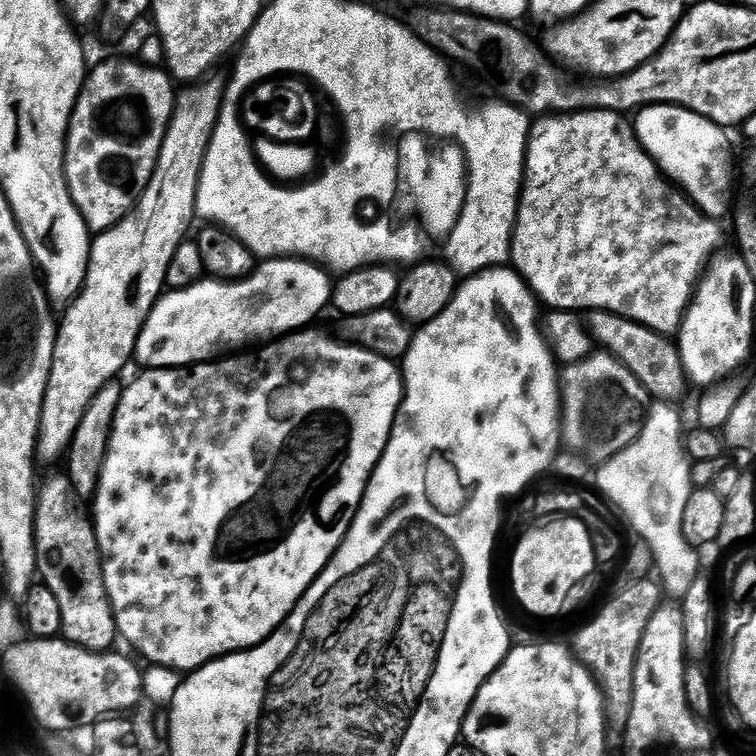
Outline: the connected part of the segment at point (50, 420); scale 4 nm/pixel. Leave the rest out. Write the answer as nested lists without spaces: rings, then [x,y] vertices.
[[[208,84],[205,88],[196,88],[200,86],[184,86],[179,89],[176,97],[176,106],[172,109],[172,120],[168,124],[168,133],[164,135],[164,141],[160,147],[160,158],[158,167],[154,170],[154,174],[148,183],[148,192],[136,201],[136,207],[107,232],[99,233],[92,240],[92,254],[88,258],[88,273],[84,279],[84,286],[80,289],[75,300],[67,305],[68,313],[64,316],[64,321],[60,320],[58,324],[58,331],[56,333],[56,344],[53,346],[53,365],[50,366],[50,374],[47,388],[42,395],[42,403],[40,405],[40,435],[36,437],[36,454],[41,461],[56,460],[67,453],[74,434],[78,430],[78,426],[82,422],[82,418],[86,414],[86,410],[90,406],[90,402],[94,398],[94,394],[98,394],[98,390],[102,390],[102,386],[106,386],[106,382],[117,379],[121,374],[120,371],[127,366],[128,360],[133,359],[136,351],[136,343],[140,337],[140,332],[144,328],[144,323],[147,322],[148,316],[152,313],[152,307],[156,305],[157,300],[160,299],[162,293],[165,291],[166,285],[164,279],[166,278],[166,270],[170,266],[170,258],[174,258],[174,254],[178,250],[178,246],[185,243],[188,232],[188,227],[192,224],[192,215],[197,215],[198,209],[196,207],[196,194],[200,190],[200,172],[204,168],[204,162],[208,159],[208,149],[212,142],[212,135],[216,129],[216,124],[220,120],[220,109],[222,101],[220,101],[220,88],[216,84]]]

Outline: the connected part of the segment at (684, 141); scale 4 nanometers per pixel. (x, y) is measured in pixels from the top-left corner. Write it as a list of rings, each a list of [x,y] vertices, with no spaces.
[[[650,104],[647,108],[639,109],[634,116],[634,131],[636,139],[651,156],[652,161],[667,176],[673,184],[679,186],[684,195],[713,220],[723,221],[723,216],[729,215],[734,204],[734,176],[732,180],[732,144],[723,127],[707,120],[702,114],[691,112],[688,108],[679,108],[677,104]]]

